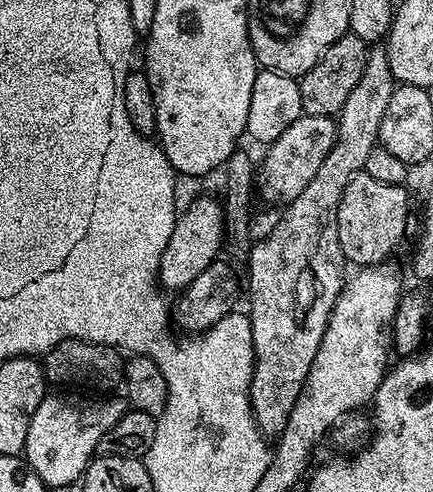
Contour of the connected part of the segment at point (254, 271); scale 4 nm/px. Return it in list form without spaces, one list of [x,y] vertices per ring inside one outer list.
[[[371,47],[366,57],[364,74],[360,74],[360,82],[356,82],[356,90],[352,90],[352,94],[348,94],[348,102],[344,102],[341,112],[336,117],[338,133],[336,134],[336,142],[332,146],[328,158],[324,158],[324,162],[320,162],[320,170],[316,170],[316,174],[312,177],[312,182],[308,182],[308,186],[304,186],[304,190],[300,190],[300,194],[296,194],[296,198],[285,205],[283,212],[286,213],[283,214],[282,221],[271,230],[266,238],[261,241],[255,241],[252,249],[250,249],[250,255],[246,260],[248,276],[250,278],[250,308],[248,307],[248,315],[250,317],[250,325],[252,326],[252,346],[254,347],[254,373],[252,374],[252,382],[250,383],[250,409],[254,415],[254,427],[261,430],[263,437],[277,437],[287,424],[292,406],[295,405],[300,392],[305,388],[307,375],[310,373],[316,351],[319,350],[320,342],[323,340],[324,330],[327,329],[327,323],[330,321],[331,310],[335,306],[336,298],[342,292],[346,276],[344,271],[342,272],[344,257],[342,255],[342,247],[340,246],[340,238],[338,237],[338,207],[340,206],[340,198],[344,194],[344,186],[348,186],[351,178],[365,169],[368,162],[368,154],[372,154],[372,150],[379,143],[378,131],[380,130],[380,122],[388,110],[388,102],[392,98],[395,87],[396,81],[392,70],[388,66],[385,47]]]

